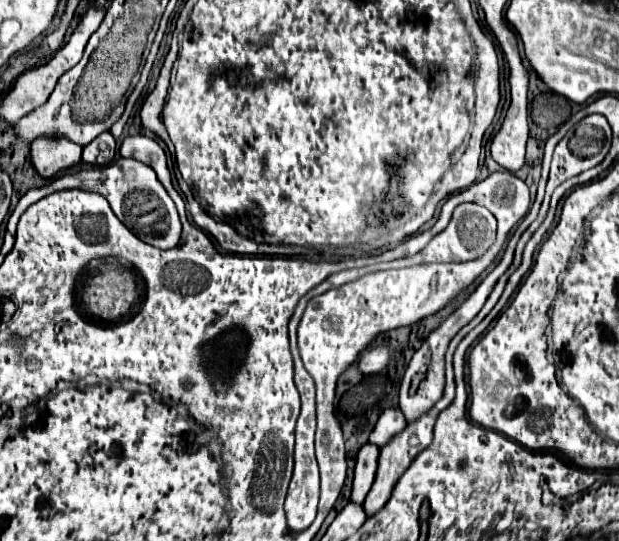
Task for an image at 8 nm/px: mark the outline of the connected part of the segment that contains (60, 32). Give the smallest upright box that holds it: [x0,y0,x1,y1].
[45,21,69,52]

